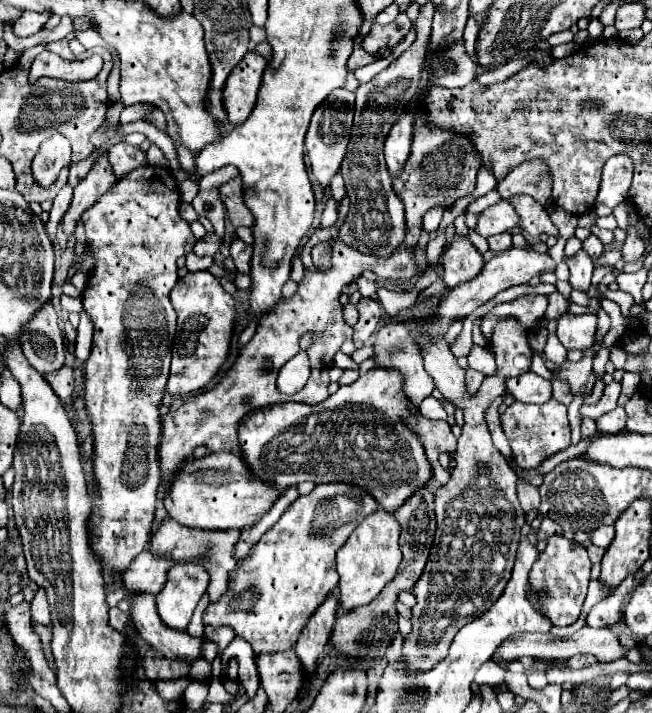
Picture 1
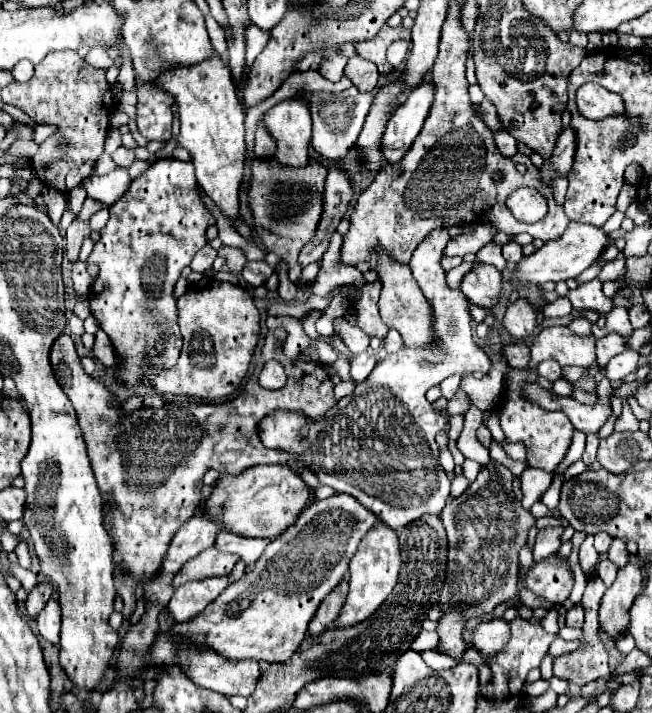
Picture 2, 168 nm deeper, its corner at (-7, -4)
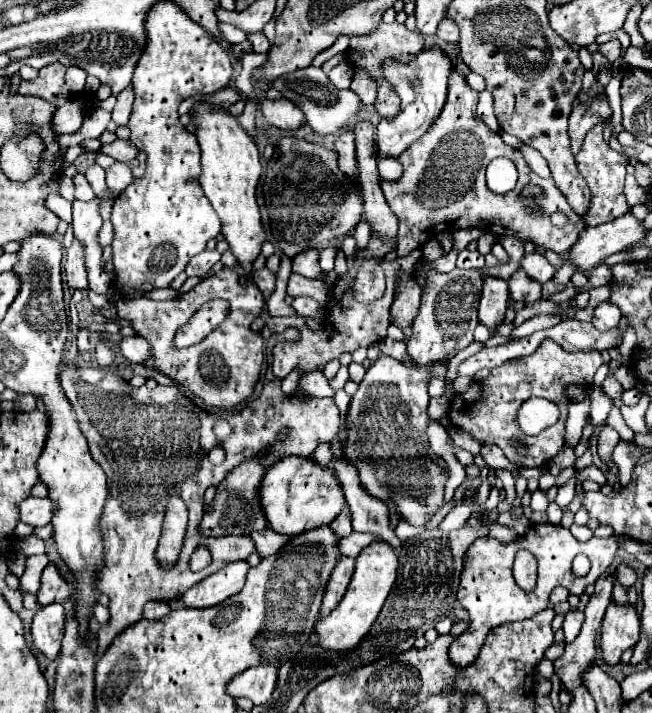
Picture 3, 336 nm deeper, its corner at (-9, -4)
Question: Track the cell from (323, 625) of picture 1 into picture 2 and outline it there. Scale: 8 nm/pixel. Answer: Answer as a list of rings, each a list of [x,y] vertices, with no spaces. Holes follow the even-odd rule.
[[[344,579],[318,607],[316,615],[312,617],[310,621],[310,635],[312,637],[318,637],[322,635],[322,631],[326,631],[328,627],[332,627],[332,621],[338,617],[338,613],[342,611],[342,605],[346,601],[346,595],[348,595],[348,579]]]

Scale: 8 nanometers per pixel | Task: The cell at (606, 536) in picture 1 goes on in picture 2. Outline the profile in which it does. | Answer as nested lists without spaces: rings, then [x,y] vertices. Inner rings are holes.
[[[614,539],[612,543],[610,543],[610,549],[608,549],[608,559],[616,565],[616,567],[624,567],[626,565],[626,561],[628,561],[628,553],[626,553],[626,543],[624,541],[618,541],[618,539]]]

